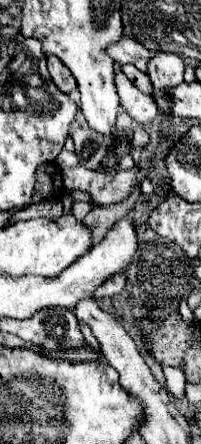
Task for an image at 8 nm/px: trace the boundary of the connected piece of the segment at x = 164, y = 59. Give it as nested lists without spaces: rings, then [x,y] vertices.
[[[155,52],[147,64],[147,74],[155,88],[155,100],[163,114],[169,112],[169,102],[163,100],[163,92],[183,82],[183,58],[179,54]]]

